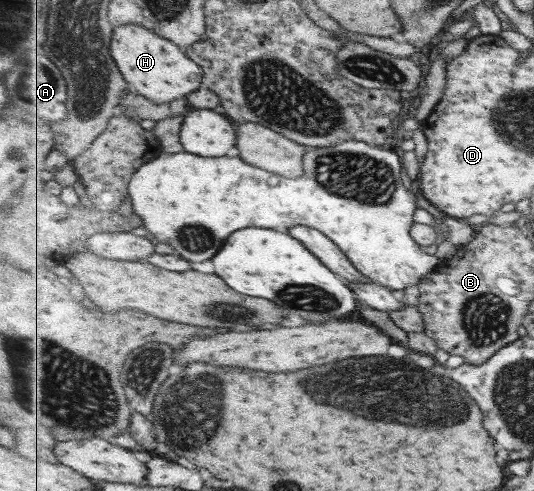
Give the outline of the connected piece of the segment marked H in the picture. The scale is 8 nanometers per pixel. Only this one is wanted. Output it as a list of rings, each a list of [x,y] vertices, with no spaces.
[[[140,24],[115,27],[111,56],[132,90],[156,103],[187,98],[203,85],[201,65],[187,56],[178,44]]]

